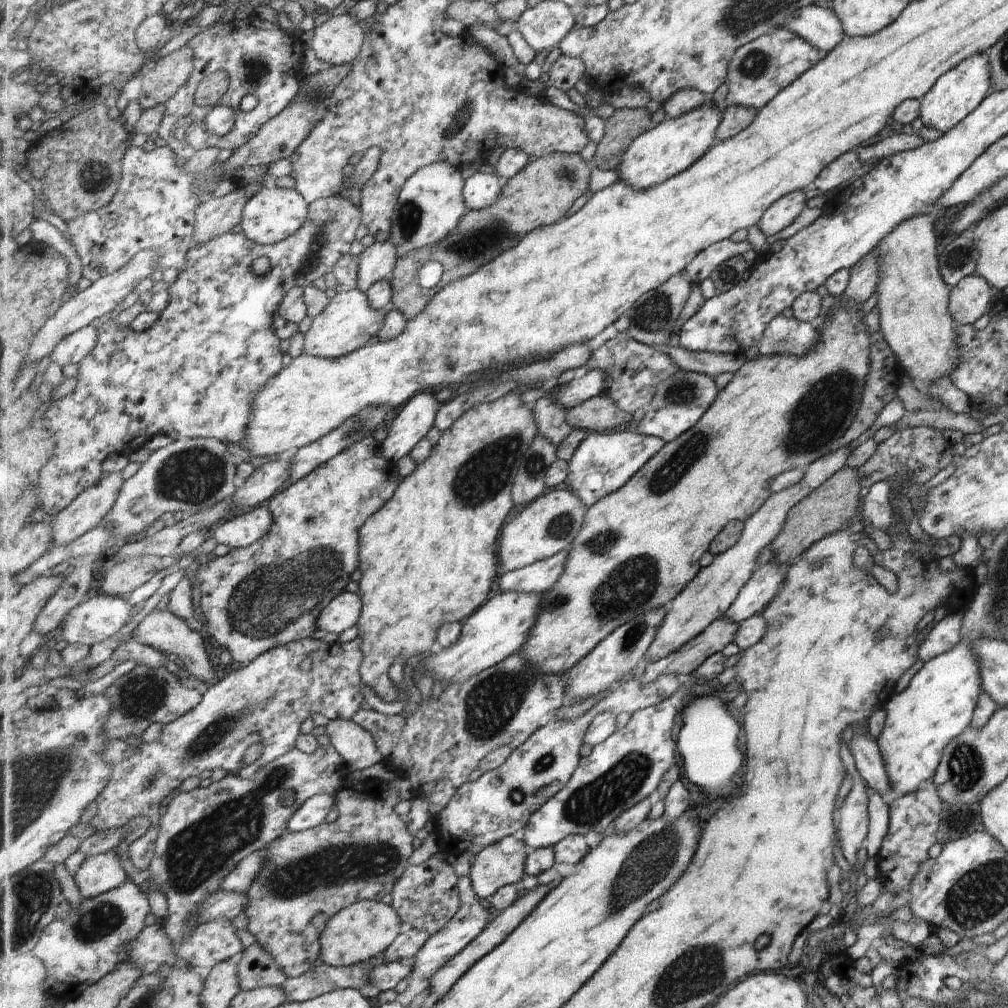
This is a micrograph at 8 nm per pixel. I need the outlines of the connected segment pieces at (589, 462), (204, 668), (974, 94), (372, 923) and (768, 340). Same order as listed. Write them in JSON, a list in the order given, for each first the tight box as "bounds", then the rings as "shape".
[{"bounds":[566,426,666,506],"shape":[[[633,426],[607,433],[590,432],[569,463],[566,484],[588,506],[623,488],[666,445],[665,439],[644,435]]]},{"bounds":[132,609,219,688],"shape":[[[154,609],[136,626],[132,634],[144,645],[149,645],[172,656],[191,675],[202,681],[203,688],[219,681],[207,658],[207,648],[205,648],[205,640],[203,640],[204,631],[191,630],[185,619],[177,616],[173,611]]]},{"bounds":[918,52,990,133],"shape":[[[986,52],[977,53],[937,78],[933,86],[919,99],[918,118],[922,126],[944,133],[968,115],[987,96],[987,88],[990,86],[989,67]]]},{"bounds":[320,899,402,967],"shape":[[[365,899],[340,910],[320,938],[320,958],[332,967],[348,967],[383,954],[401,934],[402,918],[392,905]]]},{"bounds":[758,316,819,355],"shape":[[[777,316],[766,328],[758,344],[760,355],[804,355],[819,342],[814,323],[793,317]]]}]

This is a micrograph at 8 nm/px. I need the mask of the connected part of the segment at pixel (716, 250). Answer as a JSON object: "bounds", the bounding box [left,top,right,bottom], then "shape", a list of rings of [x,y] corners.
{"bounds":[685,239,753,283],"shape":[[[725,239],[710,246],[708,249],[702,250],[693,262],[689,263],[685,270],[685,275],[693,283],[700,283],[707,280],[717,270],[720,264],[723,264],[730,258],[749,252],[753,246],[749,240],[736,243],[731,239]]]}

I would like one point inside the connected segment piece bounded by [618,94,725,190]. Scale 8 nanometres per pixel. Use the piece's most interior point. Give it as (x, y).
(663, 152)

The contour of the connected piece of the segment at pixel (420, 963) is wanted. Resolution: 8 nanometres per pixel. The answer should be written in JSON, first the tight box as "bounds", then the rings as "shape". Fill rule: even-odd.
{"bounds":[412,877,489,980],"shape":[[[458,877],[458,889],[460,892],[460,907],[457,914],[449,921],[449,924],[439,932],[430,936],[425,946],[414,957],[414,970],[412,975],[420,979],[429,980],[434,974],[455,958],[460,952],[463,952],[478,936],[481,934],[489,922],[489,910],[481,906],[478,896],[472,887],[472,878]]]}

